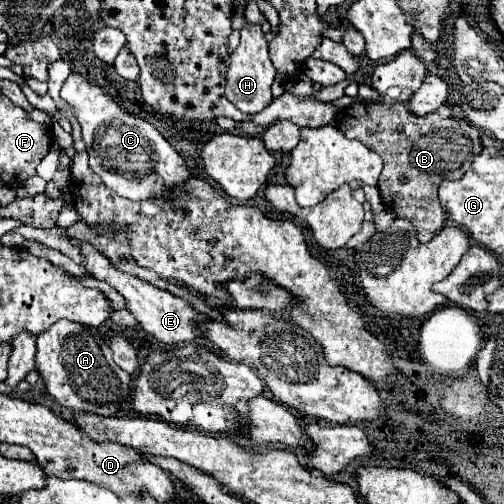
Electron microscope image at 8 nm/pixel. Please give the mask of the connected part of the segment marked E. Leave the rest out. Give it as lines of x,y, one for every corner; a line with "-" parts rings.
81,244
81,252
85,256
83,260
83,268
97,280
105,280
107,284
111,284
121,296
125,296
127,300
127,310
137,318
137,322
143,326
143,330
151,336
155,336
159,342
163,344
181,344
181,342
193,342
197,338
201,338
201,332
197,332
197,324
201,320
205,320
205,316
199,316
193,308
189,308
183,300
173,298
167,290
159,290
153,284
135,278
131,274
119,272
115,270
109,260
105,256
101,256
101,252
89,244

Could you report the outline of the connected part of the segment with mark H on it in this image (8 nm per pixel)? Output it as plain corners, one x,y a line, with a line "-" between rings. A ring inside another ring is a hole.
245,24
241,28
241,42
231,52
231,62
227,68
227,82
225,82
225,96
245,114
261,112
271,100
271,84
275,78
275,68
269,58
269,44
259,24

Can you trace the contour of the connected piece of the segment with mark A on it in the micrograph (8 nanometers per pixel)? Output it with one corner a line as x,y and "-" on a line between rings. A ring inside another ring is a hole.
61,320
37,336
35,368
45,380
47,392
61,406
75,412
117,416
131,394
131,376
117,368
107,340
97,328
85,328
77,322

